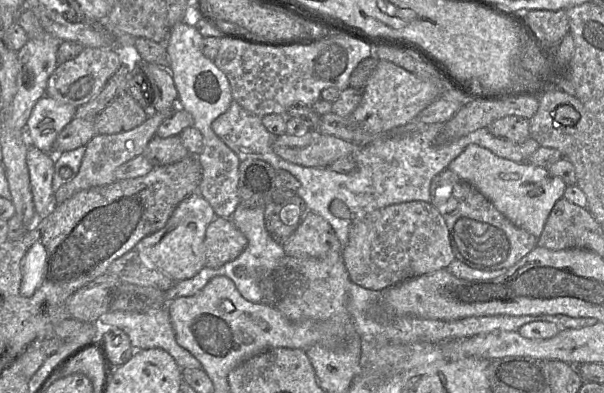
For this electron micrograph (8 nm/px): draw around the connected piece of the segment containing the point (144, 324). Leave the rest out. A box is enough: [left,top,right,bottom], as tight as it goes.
[98,307,202,369]

